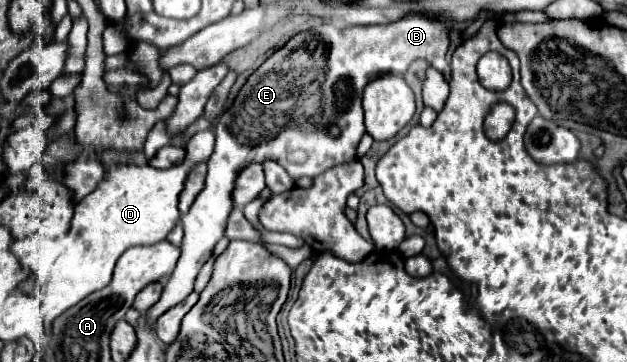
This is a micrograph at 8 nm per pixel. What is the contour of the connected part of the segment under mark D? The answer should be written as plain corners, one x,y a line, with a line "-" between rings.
210,129
198,131
190,141
188,141
190,149
188,149
188,157
182,161
182,165
176,165
172,169
164,169
158,171
150,165
134,165
134,163
114,163
110,167
106,167
104,177
100,181
100,185
96,187
94,193
86,195
74,209
74,217
72,217
72,225
70,231
66,235
66,253
62,255
56,273
52,275
52,279
46,285
36,285
32,295
44,303
46,307
46,327
50,329
50,321
54,317
58,317
58,313
66,311
70,305
76,305
82,297
106,287
112,279
112,271
116,261
120,259
120,255
134,245
154,245
160,243
162,239
166,239
166,235
174,229
174,225
180,219
178,213
178,195
184,187
184,179
186,173
190,169
190,165
198,163
198,161
206,161
210,157
210,153
214,151
214,133

